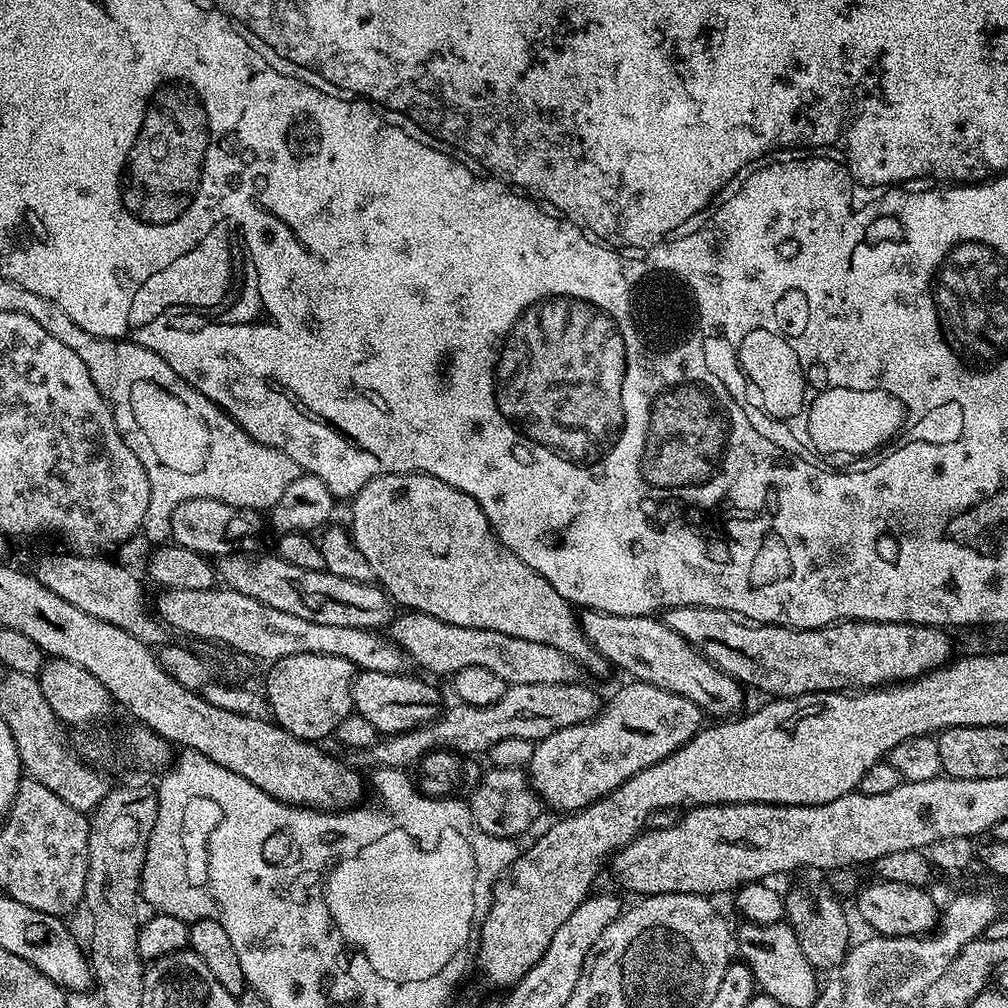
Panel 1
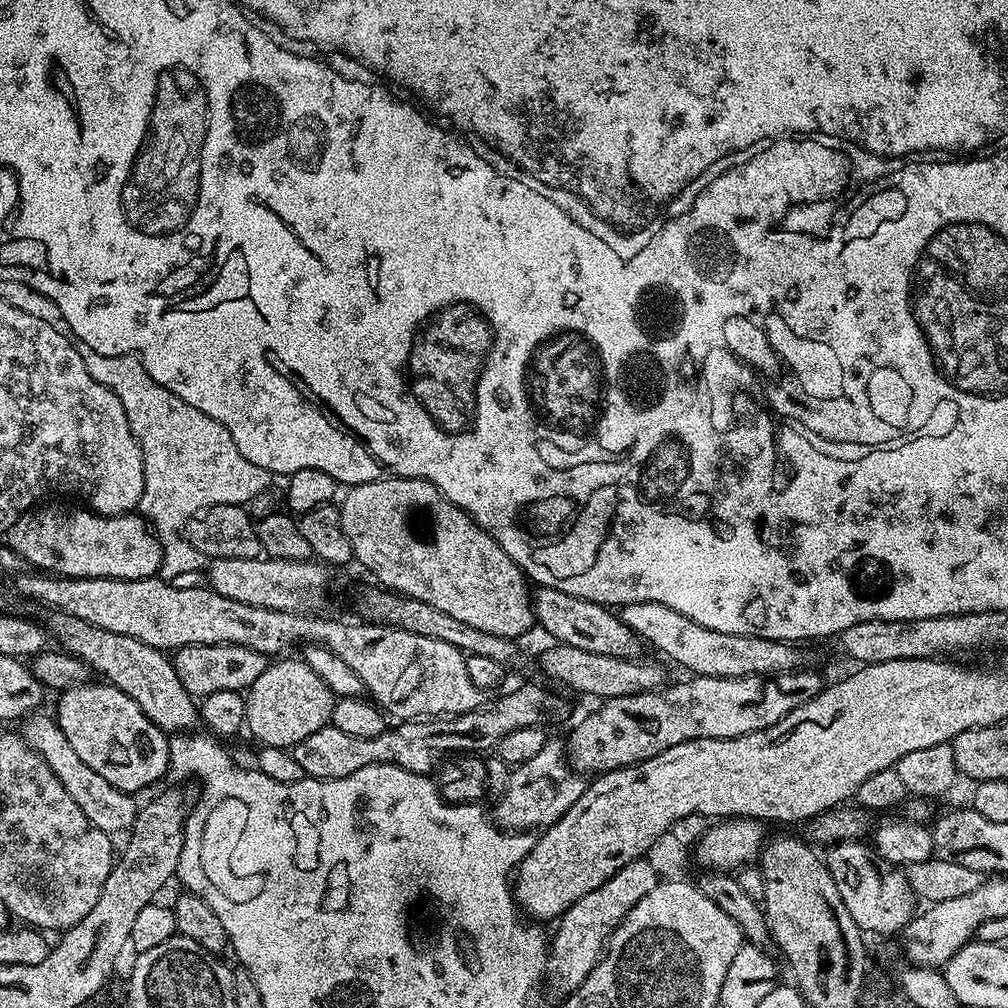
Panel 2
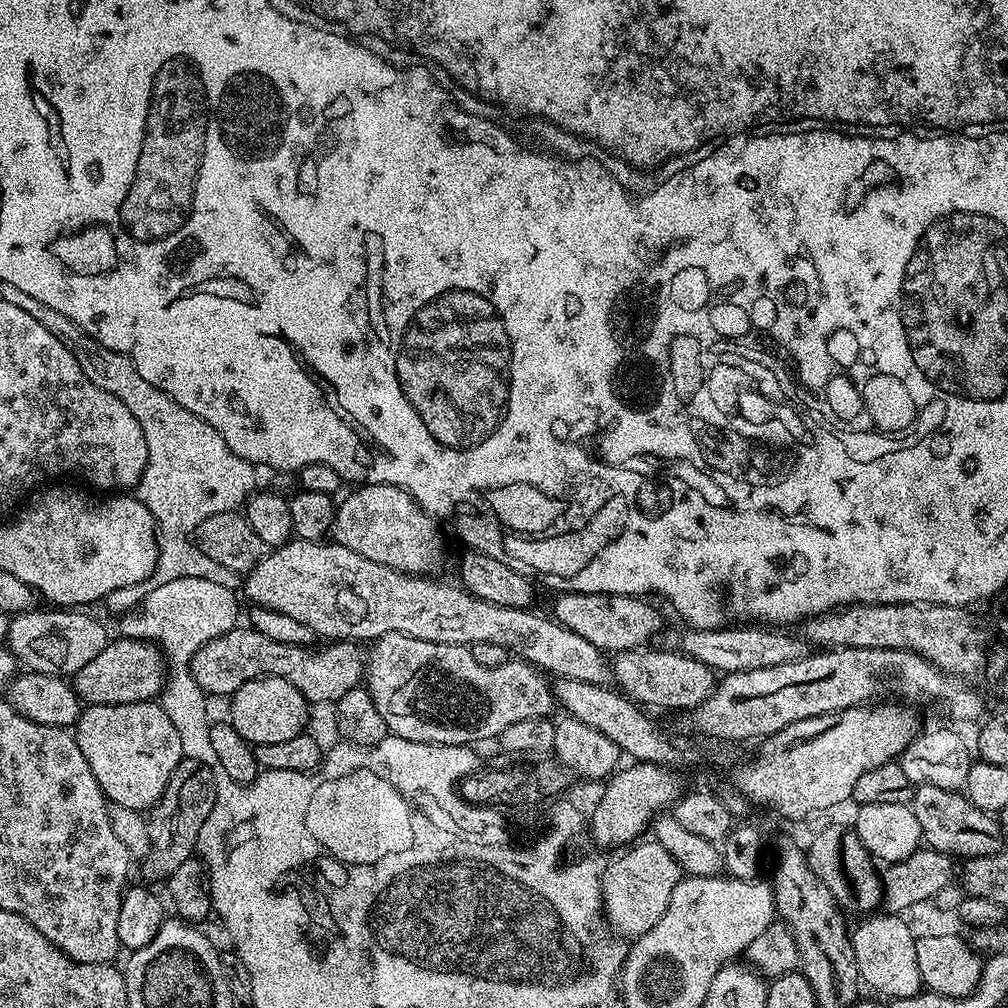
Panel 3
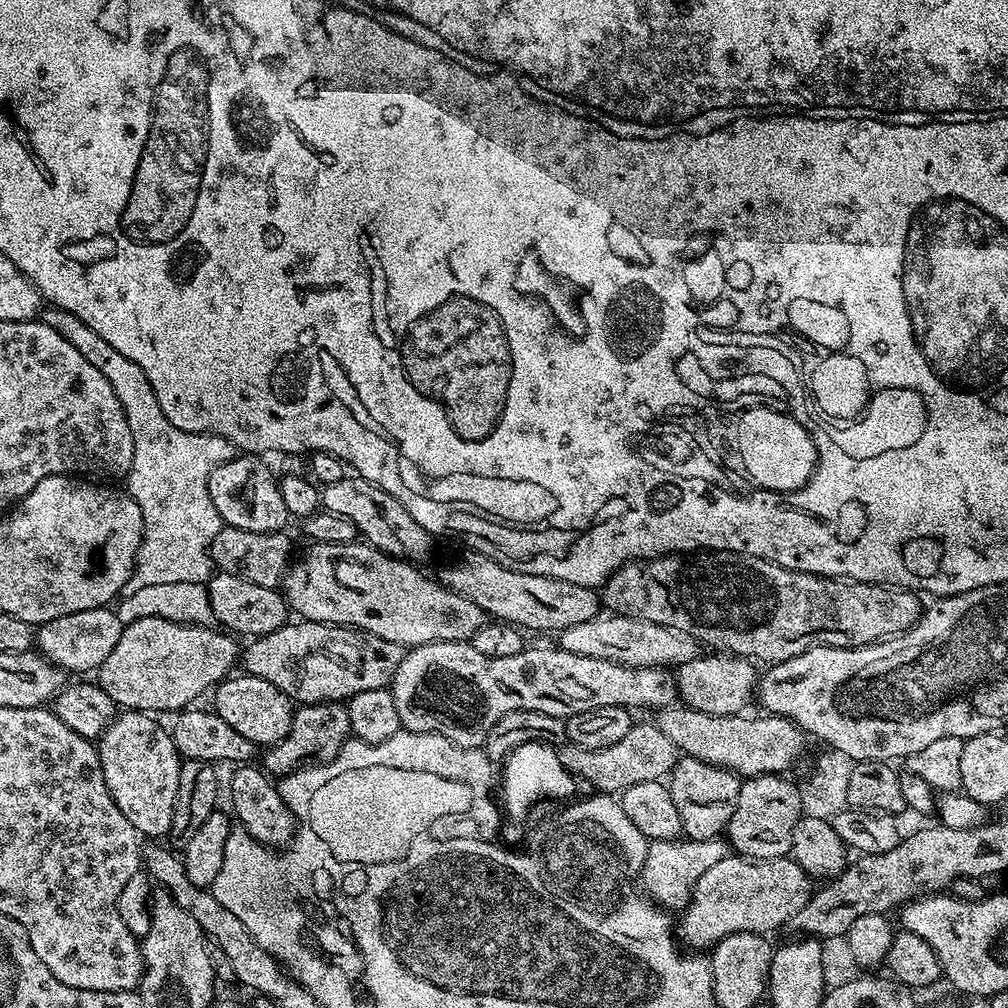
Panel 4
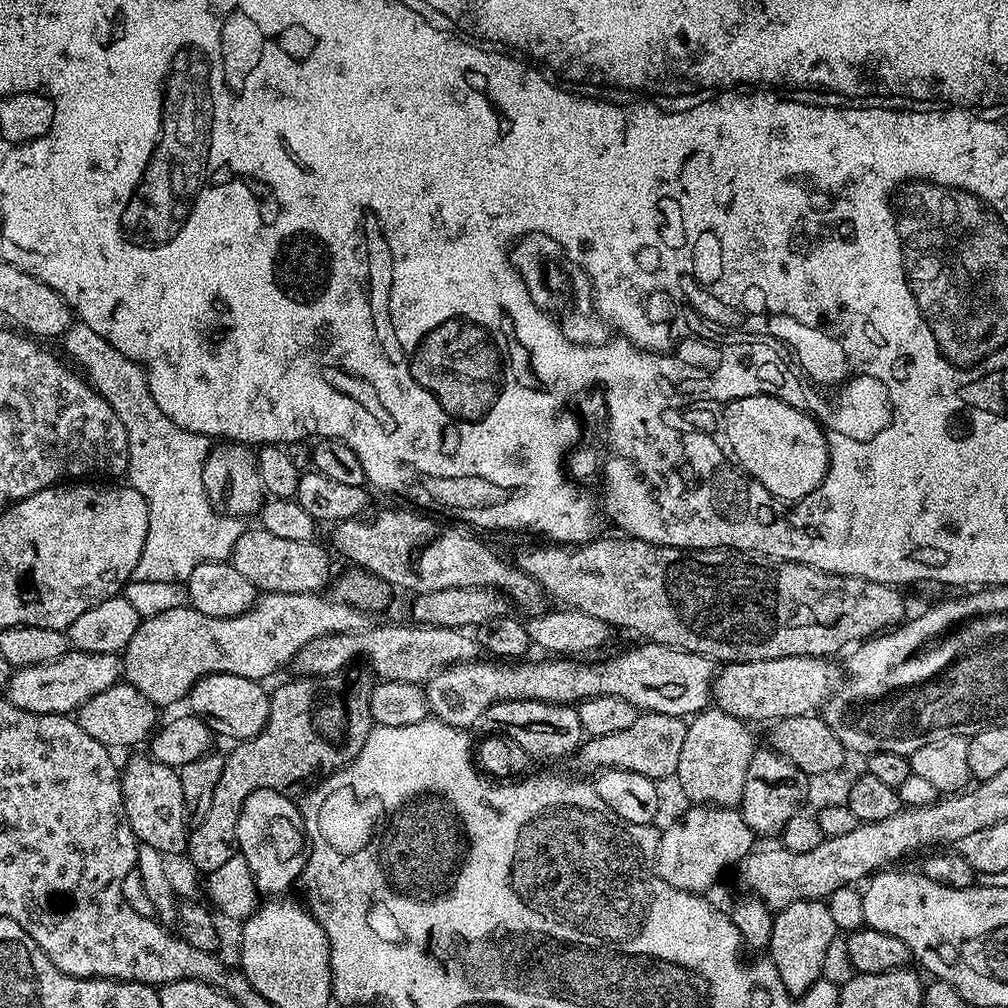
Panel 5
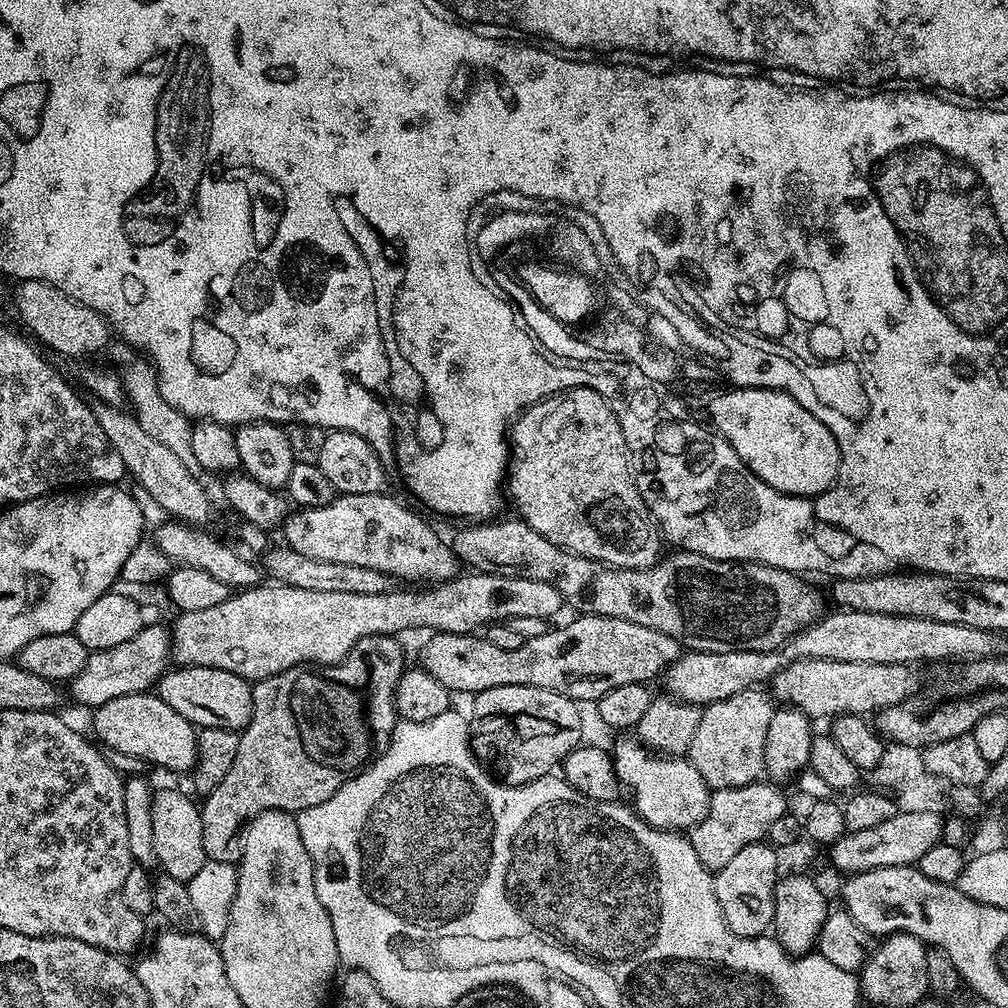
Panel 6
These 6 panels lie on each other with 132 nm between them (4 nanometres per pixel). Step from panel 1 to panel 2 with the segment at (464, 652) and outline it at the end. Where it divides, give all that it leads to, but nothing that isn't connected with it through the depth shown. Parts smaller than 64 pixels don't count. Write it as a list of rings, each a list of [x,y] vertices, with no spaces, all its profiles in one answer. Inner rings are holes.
[[[559,642],[551,645],[540,656],[540,668],[552,680],[561,680],[568,688],[581,692],[584,696],[597,696],[597,701],[622,698],[626,694],[642,694],[654,692],[665,687],[664,668],[652,660],[637,658],[614,658],[610,654],[590,654],[590,650],[578,650],[578,646],[570,646]]]

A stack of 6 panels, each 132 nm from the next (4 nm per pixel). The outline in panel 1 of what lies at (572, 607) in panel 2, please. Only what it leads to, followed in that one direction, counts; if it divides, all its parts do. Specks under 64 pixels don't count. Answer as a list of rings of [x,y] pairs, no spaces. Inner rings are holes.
[[[584,610],[578,616],[580,629],[584,631],[584,637],[589,640],[598,651],[604,655],[609,665],[621,668],[629,672],[633,681],[641,684],[653,684],[662,690],[670,690],[674,694],[682,694],[682,698],[690,698],[690,702],[697,704],[701,710],[712,718],[732,718],[741,711],[744,704],[744,692],[739,680],[730,674],[726,674],[718,666],[714,666],[692,645],[682,638],[682,634],[674,634],[670,626],[663,619],[651,616],[619,616],[618,614],[606,614],[605,612],[593,612]]]

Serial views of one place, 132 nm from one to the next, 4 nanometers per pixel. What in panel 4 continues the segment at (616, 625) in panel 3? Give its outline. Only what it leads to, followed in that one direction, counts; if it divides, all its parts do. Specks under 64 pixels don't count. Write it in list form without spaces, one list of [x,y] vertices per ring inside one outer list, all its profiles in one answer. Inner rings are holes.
[[[469,551],[457,564],[444,568],[438,573],[441,584],[445,584],[456,594],[462,594],[462,598],[470,598],[474,606],[478,606],[493,621],[505,624],[514,624],[521,630],[532,632],[552,632],[558,634],[570,626],[579,626],[582,622],[590,622],[595,616],[601,615],[602,596],[595,588],[578,586],[558,578],[540,577],[534,574],[520,573],[518,570],[504,568],[498,562],[476,551]]]

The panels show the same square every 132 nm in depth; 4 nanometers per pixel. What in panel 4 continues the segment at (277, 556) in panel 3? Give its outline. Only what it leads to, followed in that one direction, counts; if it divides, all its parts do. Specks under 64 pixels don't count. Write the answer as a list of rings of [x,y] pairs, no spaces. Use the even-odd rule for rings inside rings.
[[[367,542],[347,544],[313,543],[312,549],[304,557],[293,559],[282,576],[282,591],[289,609],[297,612],[300,620],[313,620],[323,624],[343,624],[346,628],[360,628],[364,632],[378,634],[386,642],[405,646],[418,644],[437,644],[438,642],[468,642],[486,623],[486,613],[470,598],[462,598],[439,579],[419,572],[415,563],[396,560],[379,552]],[[677,702],[659,709],[655,713],[654,722],[658,730],[662,730],[666,738],[670,738],[677,753],[725,768],[726,771],[734,772],[741,778],[787,773],[789,771],[787,768],[804,752],[806,733],[794,721],[781,716],[748,715],[702,714]]]

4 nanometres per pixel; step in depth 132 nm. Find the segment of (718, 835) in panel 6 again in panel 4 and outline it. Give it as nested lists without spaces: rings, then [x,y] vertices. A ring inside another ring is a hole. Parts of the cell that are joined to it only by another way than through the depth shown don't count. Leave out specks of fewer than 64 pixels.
[[[687,838],[653,840],[646,850],[646,860],[642,870],[638,873],[638,880],[643,891],[661,908],[683,910],[688,907],[688,900],[692,897],[694,886],[702,878],[702,874],[706,874],[710,866],[722,862],[725,854],[726,844],[720,838],[714,840],[689,840]]]

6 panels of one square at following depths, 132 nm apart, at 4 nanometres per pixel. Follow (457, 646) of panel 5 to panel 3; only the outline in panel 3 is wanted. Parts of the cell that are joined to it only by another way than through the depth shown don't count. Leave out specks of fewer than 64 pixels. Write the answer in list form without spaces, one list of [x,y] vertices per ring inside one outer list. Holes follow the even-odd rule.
[[[237,626],[234,630],[206,642],[196,651],[191,662],[194,682],[198,682],[198,686],[202,686],[202,690],[209,697],[228,698],[251,680],[257,680],[263,676],[286,678],[286,682],[290,682],[290,686],[297,688],[308,699],[309,705],[328,703],[331,705],[340,700],[342,694],[350,694],[350,690],[361,687],[366,676],[366,652],[359,643],[351,640],[337,640],[325,643],[325,645],[325,648],[320,648],[321,646],[274,642],[270,638],[266,638],[266,634],[258,634],[258,630],[254,630],[251,626]]]

